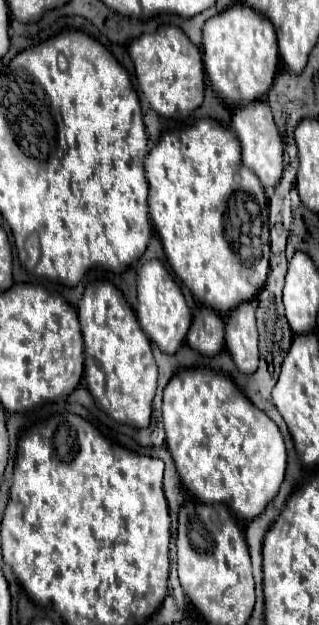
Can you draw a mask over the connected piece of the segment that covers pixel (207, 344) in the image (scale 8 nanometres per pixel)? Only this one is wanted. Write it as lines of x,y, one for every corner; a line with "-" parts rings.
198,307
186,343
208,357
220,353
224,349
224,323
220,315
210,307

